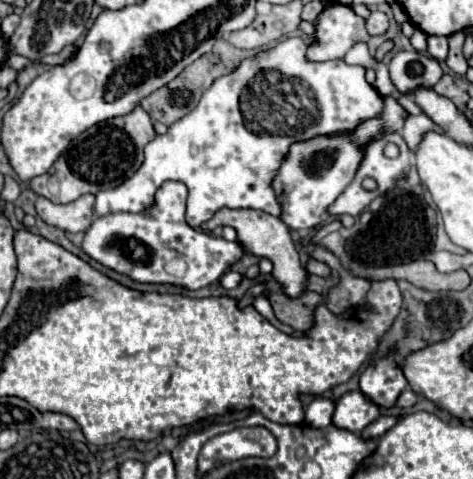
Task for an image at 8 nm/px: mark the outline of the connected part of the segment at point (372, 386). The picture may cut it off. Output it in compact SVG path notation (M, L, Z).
M381 358L361 374L361 392L379 408L393 406L405 388L407 380L393 358Z

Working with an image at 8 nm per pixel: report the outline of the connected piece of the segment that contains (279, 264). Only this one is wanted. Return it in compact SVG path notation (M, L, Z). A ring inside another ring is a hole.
M223 208L203 228L205 228L205 232L211 232L217 226L233 226L239 232L239 242L245 246L245 250L253 252L255 256L269 258L273 262L273 276L283 284L283 288L289 296L299 296L303 292L307 272L299 264L299 254L293 246L291 232L283 224L281 218L271 216L267 212L251 210L251 208Z

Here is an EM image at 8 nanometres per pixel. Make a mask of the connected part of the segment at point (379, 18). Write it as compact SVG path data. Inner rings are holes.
M371 12L371 16L365 20L365 28L367 28L369 36L379 36L379 34L387 32L389 20L383 12Z

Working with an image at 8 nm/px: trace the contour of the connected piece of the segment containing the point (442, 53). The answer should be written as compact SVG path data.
M429 36L427 38L427 54L437 58L437 60L445 60L445 56L447 56L447 38Z

